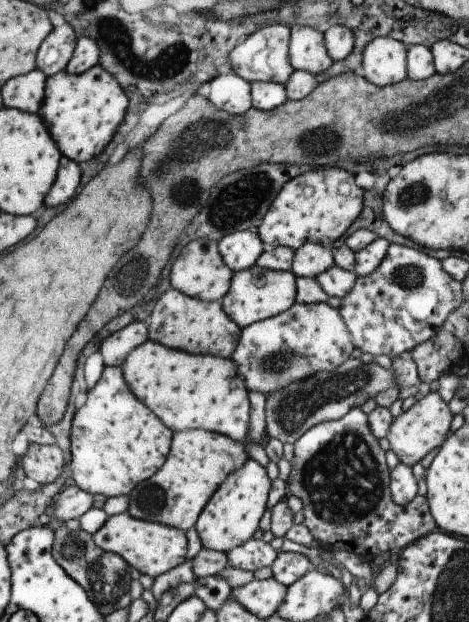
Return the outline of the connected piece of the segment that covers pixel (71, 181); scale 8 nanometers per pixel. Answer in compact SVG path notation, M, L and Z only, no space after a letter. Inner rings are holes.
M62 156L59 159L58 175L44 199L44 205L48 207L56 207L56 205L62 205L66 203L74 193L76 193L76 187L80 183L80 169L74 161L70 161L66 156Z

